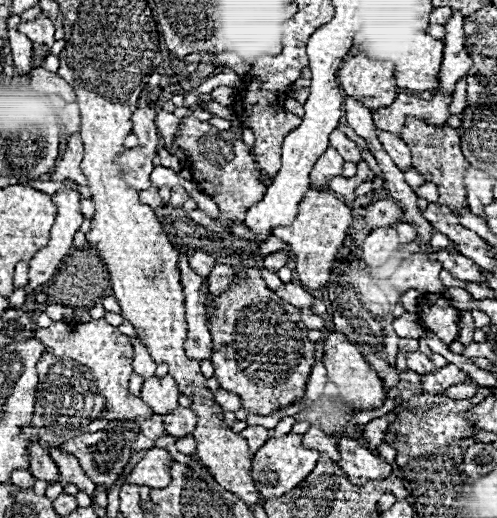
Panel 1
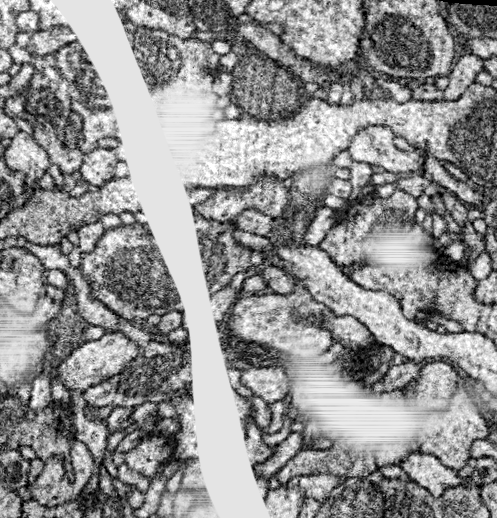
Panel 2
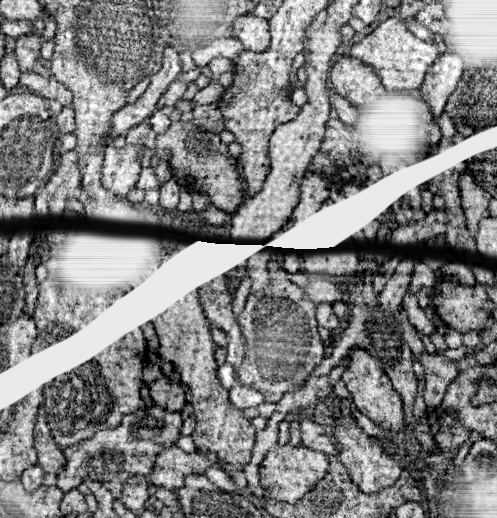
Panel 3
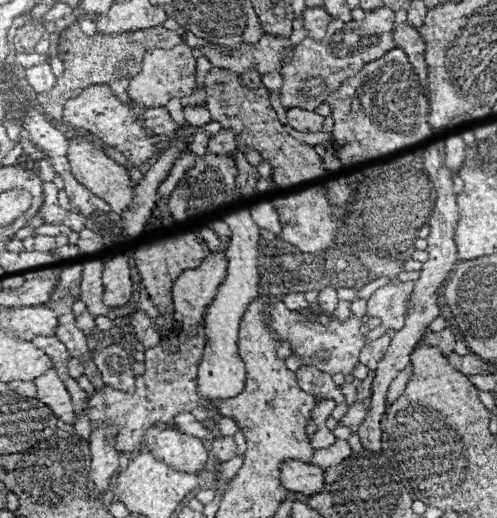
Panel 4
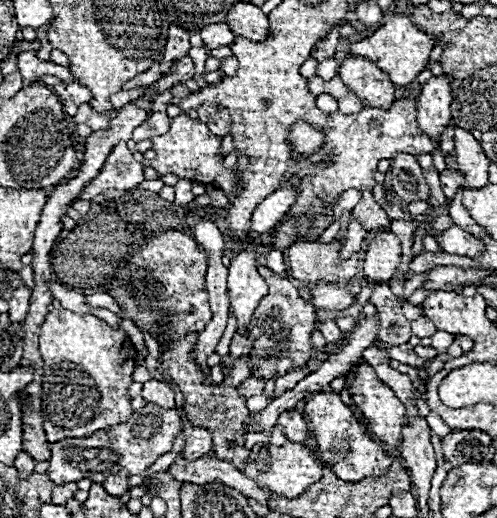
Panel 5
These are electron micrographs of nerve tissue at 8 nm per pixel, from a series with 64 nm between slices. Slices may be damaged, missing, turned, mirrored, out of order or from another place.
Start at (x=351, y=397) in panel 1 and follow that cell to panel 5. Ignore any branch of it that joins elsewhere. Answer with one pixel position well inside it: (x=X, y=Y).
(x=386, y=414)

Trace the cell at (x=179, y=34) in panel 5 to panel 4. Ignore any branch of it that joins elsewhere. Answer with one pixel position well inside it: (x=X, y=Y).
(x=424, y=307)

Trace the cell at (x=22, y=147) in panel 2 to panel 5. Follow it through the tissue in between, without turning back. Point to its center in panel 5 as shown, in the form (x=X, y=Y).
(x=210, y=469)

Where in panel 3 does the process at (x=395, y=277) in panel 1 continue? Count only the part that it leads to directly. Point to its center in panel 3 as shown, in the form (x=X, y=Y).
(x=391, y=300)

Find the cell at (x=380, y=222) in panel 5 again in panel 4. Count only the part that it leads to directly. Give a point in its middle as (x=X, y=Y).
(x=143, y=329)

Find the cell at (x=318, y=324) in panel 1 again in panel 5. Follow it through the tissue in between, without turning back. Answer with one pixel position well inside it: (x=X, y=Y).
(x=334, y=335)

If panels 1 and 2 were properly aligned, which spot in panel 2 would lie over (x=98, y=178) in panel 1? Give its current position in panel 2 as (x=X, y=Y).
(x=363, y=111)

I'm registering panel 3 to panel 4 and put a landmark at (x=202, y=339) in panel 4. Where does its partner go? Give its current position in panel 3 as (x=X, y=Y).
(x=304, y=177)

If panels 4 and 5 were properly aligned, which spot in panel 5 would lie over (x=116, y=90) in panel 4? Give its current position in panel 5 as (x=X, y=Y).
(x=333, y=471)

